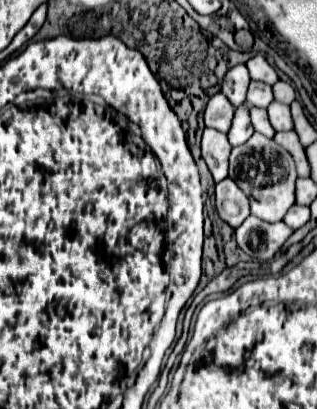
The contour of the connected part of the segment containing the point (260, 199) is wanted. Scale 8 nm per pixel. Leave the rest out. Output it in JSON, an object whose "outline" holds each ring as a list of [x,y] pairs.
{"outline":[[[254,134],[246,144],[236,146],[230,154],[230,178],[250,194],[252,214],[264,222],[280,222],[286,212],[296,204],[296,164],[288,150],[278,146],[264,134]]]}

